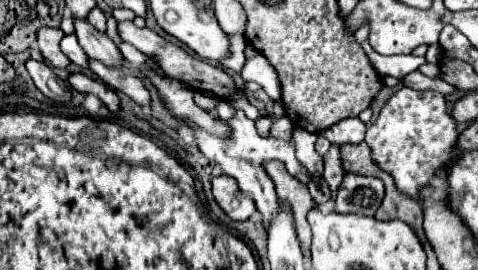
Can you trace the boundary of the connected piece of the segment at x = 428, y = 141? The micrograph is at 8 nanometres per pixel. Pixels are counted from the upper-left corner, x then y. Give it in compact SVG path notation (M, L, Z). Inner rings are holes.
M403 87L383 105L379 119L367 129L365 143L371 147L373 159L393 175L397 189L419 201L417 191L433 177L435 167L441 167L441 163L445 165L451 159L457 135L455 119L449 115L441 93Z

